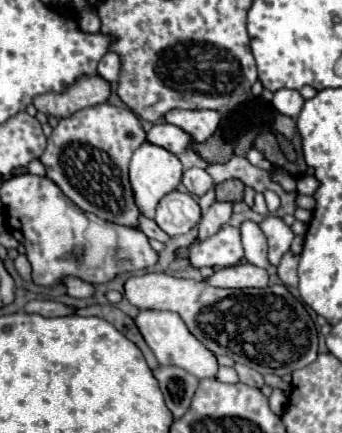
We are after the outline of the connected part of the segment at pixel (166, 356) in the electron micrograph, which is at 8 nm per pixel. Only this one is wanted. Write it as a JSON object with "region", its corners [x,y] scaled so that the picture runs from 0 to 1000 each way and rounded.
{"region":[[[412,718],[395,737],[412,774],[424,778],[430,797],[447,806],[465,843],[512,843],[541,852],[547,861],[570,866],[576,875],[599,871],[629,871],[635,866],[635,824],[570,778],[553,769],[547,751],[518,723],[500,718]]]}

